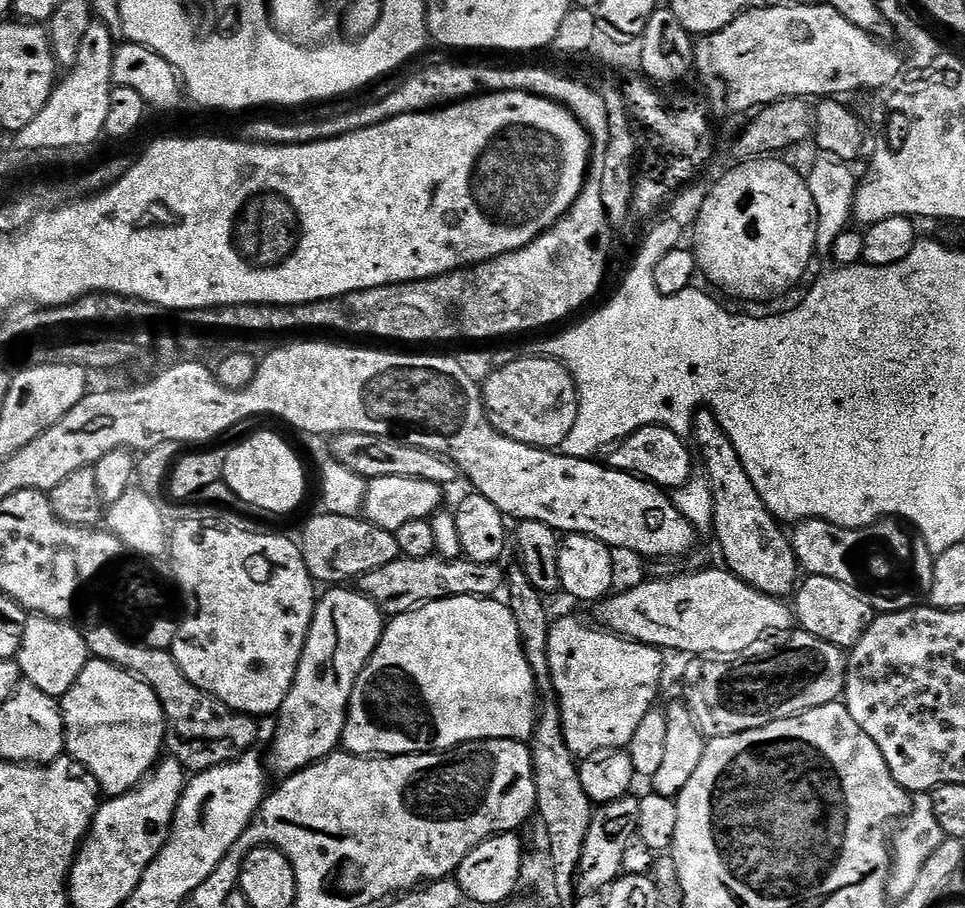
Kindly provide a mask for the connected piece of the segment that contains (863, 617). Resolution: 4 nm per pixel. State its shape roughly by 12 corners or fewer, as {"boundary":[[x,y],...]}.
{"boundary":[[805,575],[794,593],[799,631],[845,650],[874,619],[834,578]]}

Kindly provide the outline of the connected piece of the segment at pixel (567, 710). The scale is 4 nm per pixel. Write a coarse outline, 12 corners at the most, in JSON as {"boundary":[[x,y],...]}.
{"boundary":[[557,619],[548,647],[578,758],[627,749],[661,649]]}

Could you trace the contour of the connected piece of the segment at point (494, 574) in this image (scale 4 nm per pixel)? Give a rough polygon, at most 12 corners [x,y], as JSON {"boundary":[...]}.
{"boundary":[[404,556],[361,576],[385,617],[455,596],[492,598],[499,563]]}

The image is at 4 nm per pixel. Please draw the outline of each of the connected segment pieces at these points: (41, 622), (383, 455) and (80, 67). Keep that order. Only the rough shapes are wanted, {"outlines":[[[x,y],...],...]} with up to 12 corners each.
{"outlines":[[[29,615],[16,661],[62,698],[89,659],[72,622]],[[341,432],[330,456],[369,481],[441,486],[456,465],[387,436]],[[93,18],[77,61],[17,148],[105,135],[118,40]]]}

